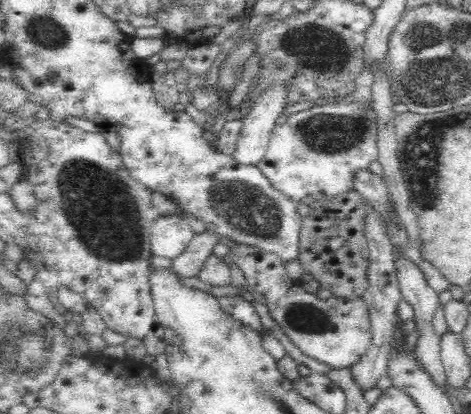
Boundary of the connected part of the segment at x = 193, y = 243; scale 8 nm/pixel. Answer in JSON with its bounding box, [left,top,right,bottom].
[169,230,219,277]

